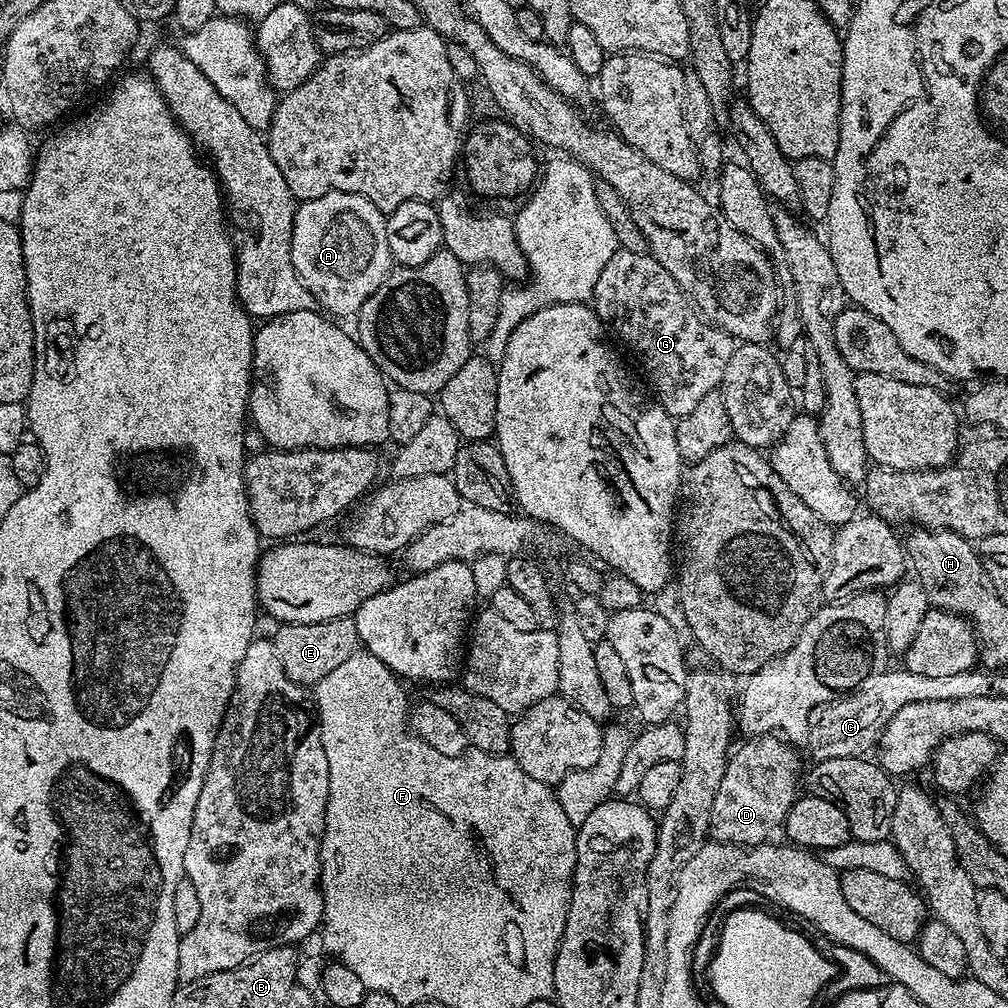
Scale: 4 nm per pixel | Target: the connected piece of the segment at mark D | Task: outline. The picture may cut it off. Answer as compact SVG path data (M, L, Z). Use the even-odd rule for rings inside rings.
M776 734L745 739L740 749L733 751L728 758L726 774L722 774L722 786L718 786L718 794L714 794L714 806L710 814L710 832L721 844L738 844L755 846L765 843L775 828L783 825L794 801L798 799L796 792L796 775L800 772L800 756Z

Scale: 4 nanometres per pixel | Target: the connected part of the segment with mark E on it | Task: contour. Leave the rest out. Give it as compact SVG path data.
M340 616L337 620L314 622L313 624L281 623L276 636L271 637L274 650L278 654L278 662L282 662L282 670L295 684L315 686L330 670L342 666L346 658L350 658L361 647L360 635L356 629L355 619Z

